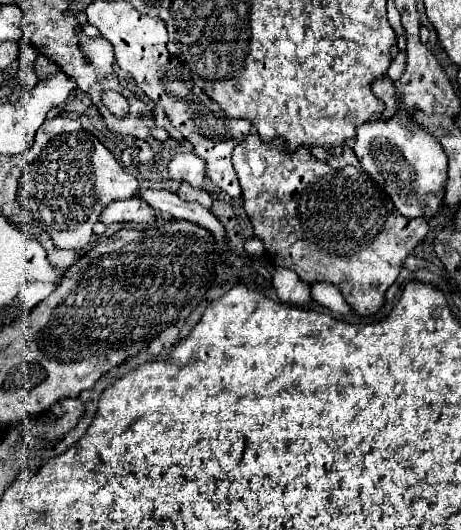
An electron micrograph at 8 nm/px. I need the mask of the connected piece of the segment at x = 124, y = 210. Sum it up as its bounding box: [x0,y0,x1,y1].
[101,196,155,224]

